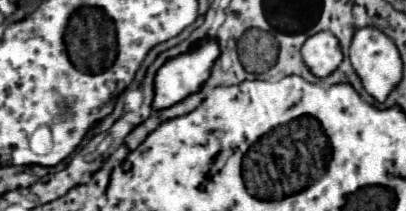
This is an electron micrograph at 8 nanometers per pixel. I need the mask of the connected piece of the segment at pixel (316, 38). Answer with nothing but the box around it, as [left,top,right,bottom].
[302,32,342,76]

